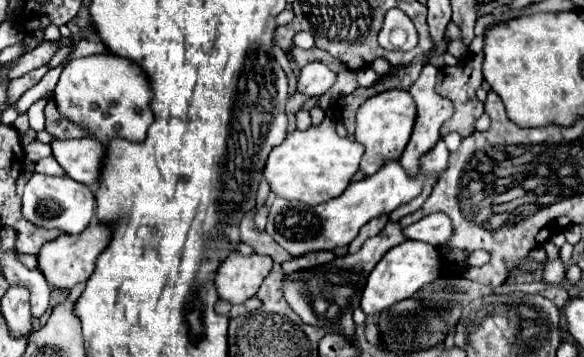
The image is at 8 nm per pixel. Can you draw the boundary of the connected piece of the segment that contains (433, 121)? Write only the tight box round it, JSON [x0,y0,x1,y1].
[401,64,451,172]

